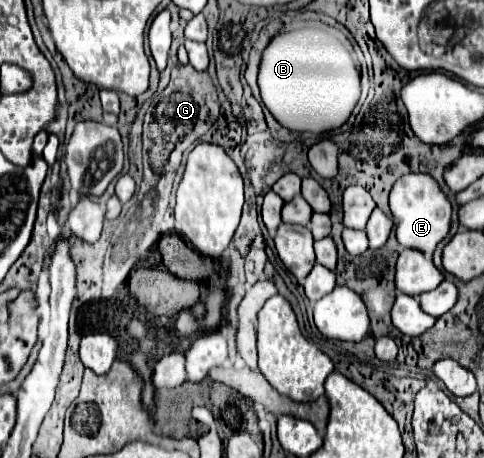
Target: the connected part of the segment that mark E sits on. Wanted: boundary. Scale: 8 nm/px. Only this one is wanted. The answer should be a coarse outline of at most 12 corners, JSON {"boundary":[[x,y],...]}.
{"boundary":[[430,174],[390,192],[396,238],[432,256],[452,202]]}

